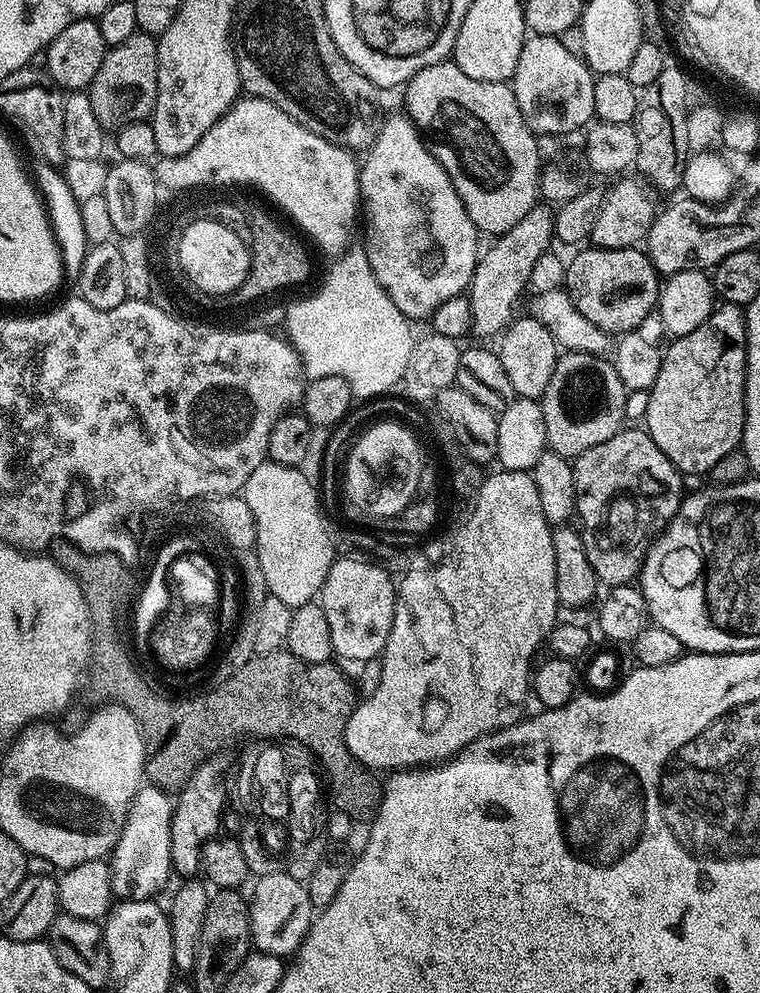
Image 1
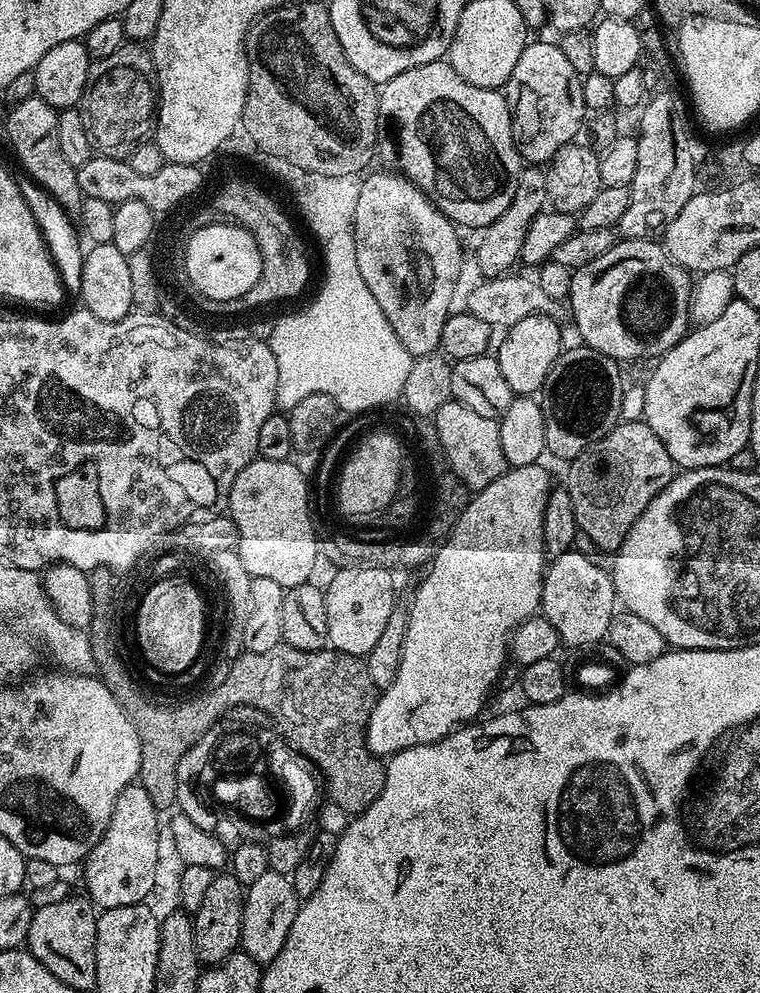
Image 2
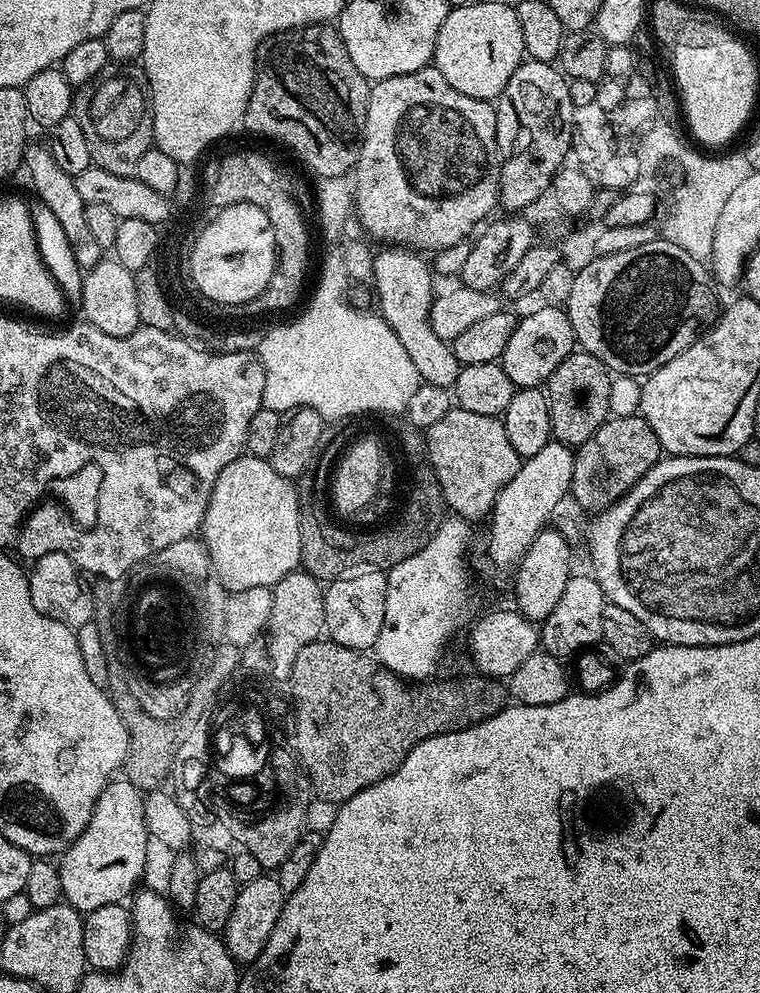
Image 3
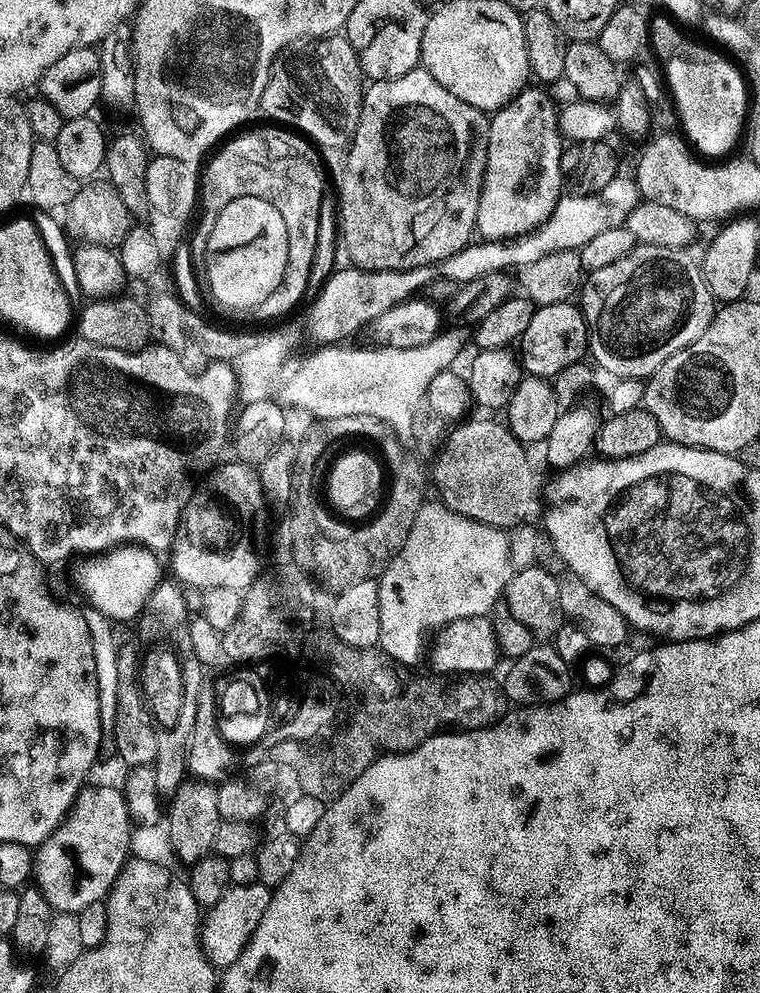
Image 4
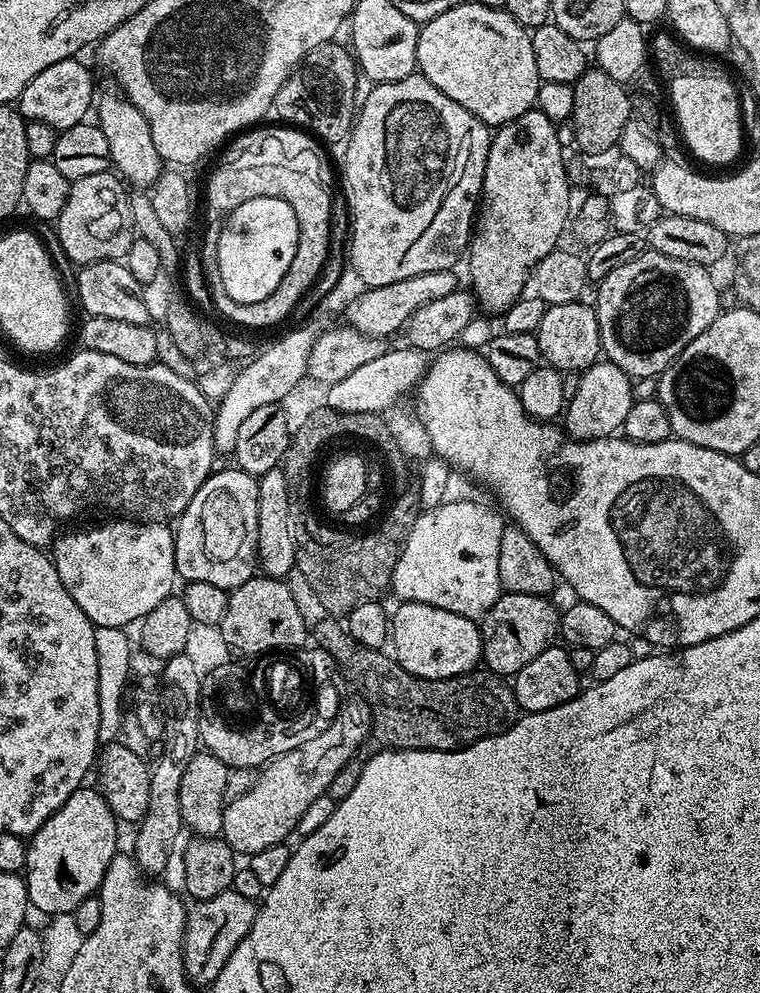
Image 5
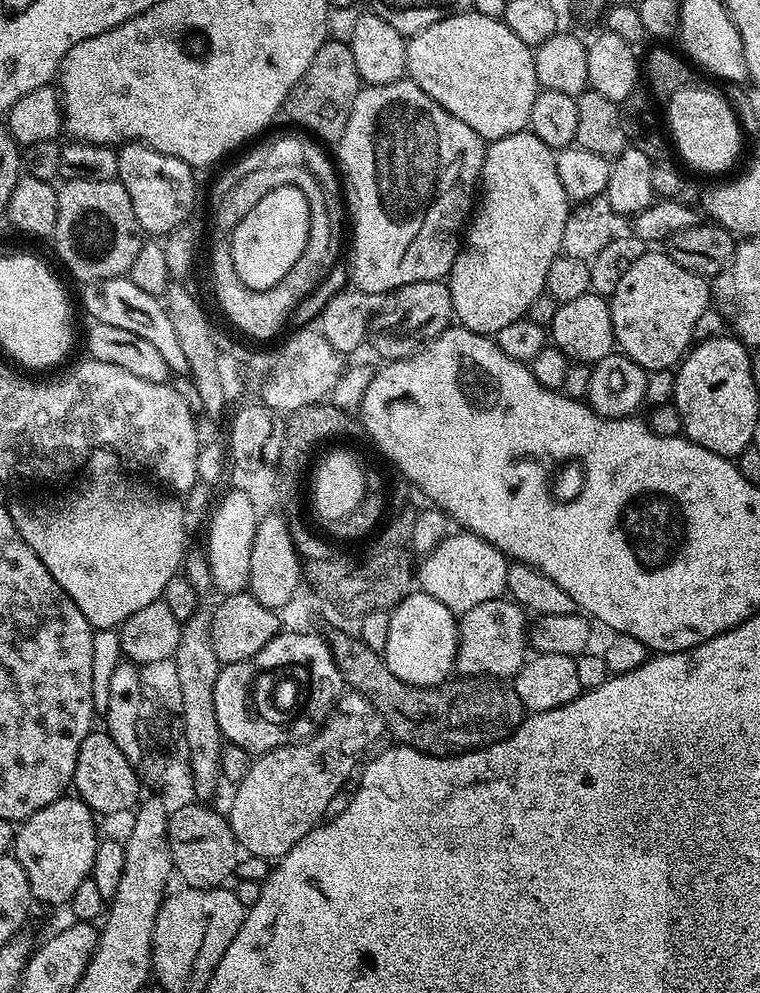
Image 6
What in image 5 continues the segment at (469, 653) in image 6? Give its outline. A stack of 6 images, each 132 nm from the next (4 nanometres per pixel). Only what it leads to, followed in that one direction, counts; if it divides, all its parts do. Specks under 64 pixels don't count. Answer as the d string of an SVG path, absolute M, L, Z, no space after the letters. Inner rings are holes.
M504 592L499 596L479 621L480 637L484 643L483 667L495 676L515 678L522 666L538 658L542 650L553 647L555 640L552 639L557 639L560 630L561 613L558 608L556 612L552 602L547 596L534 594Z

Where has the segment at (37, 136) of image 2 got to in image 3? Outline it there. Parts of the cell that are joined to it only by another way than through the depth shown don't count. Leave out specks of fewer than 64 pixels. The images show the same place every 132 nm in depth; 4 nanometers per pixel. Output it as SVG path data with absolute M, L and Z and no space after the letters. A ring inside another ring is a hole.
M29 143L24 149L23 167L28 168L28 176L32 179L32 188L35 199L42 201L58 218L59 225L62 226L63 233L66 234L67 241L70 242L71 253L80 269L87 270L98 266L98 262L105 259L106 250L98 246L98 241L94 239L94 234L86 222L86 210L88 205L82 202L82 197L78 195L78 186L76 177L66 174L58 162L54 162L54 154L47 143L34 144Z

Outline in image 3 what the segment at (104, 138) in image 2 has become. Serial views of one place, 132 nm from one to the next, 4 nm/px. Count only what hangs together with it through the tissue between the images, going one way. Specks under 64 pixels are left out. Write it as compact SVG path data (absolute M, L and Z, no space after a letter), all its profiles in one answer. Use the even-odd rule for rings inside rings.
M128 62L109 63L93 80L75 89L71 115L82 126L82 134L86 134L86 146L90 146L95 167L110 170L110 174L136 175L142 154L154 144L152 105L143 67Z

